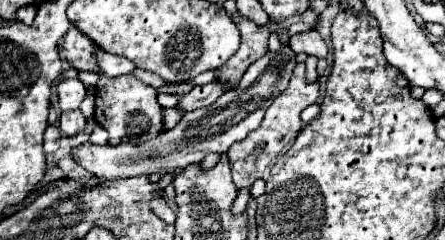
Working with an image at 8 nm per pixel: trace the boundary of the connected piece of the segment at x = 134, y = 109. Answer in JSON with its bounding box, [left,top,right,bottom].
[95,74,163,146]

